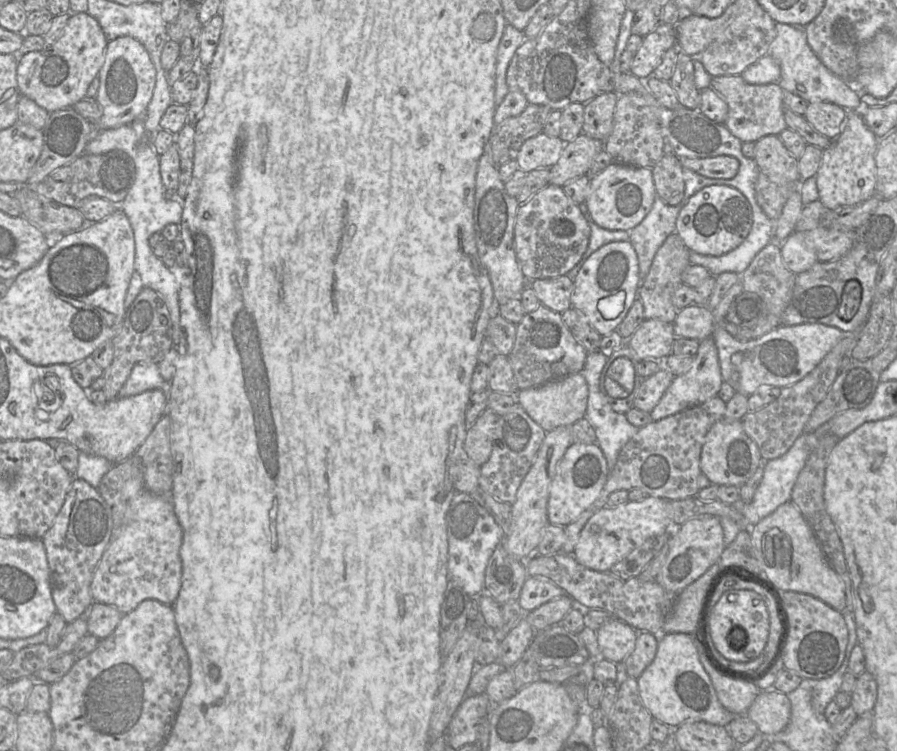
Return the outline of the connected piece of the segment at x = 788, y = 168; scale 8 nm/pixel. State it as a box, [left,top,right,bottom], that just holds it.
[754,135,800,185]

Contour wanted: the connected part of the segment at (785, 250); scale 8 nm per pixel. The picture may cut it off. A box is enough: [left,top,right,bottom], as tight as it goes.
[780,231,819,275]

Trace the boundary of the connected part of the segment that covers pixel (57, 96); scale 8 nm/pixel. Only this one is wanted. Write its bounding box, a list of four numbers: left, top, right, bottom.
[17,12,108,113]

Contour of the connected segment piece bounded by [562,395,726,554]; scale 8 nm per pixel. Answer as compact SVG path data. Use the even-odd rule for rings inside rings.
M716 395L700 405L690 406L658 421L651 420L638 428L637 433L620 450L598 498L575 521L564 527L566 541L562 552L573 554L584 524L598 509L606 506L609 495L614 491L640 488L649 496L668 500L696 496L699 491L697 477L701 473L701 450L706 434L714 423L723 419L725 410L726 403Z

